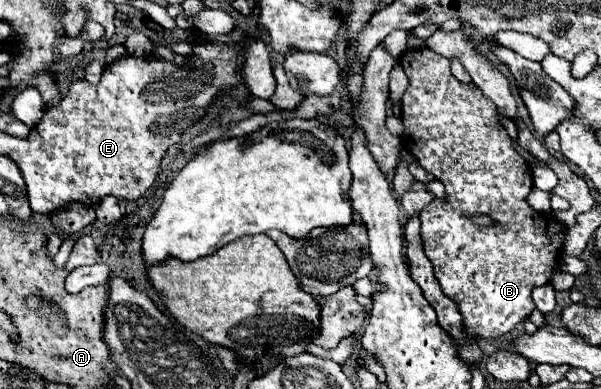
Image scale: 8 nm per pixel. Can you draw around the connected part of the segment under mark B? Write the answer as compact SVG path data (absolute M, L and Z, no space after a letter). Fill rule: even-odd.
M427 46L419 50L405 50L399 56L399 64L409 78L409 86L401 100L401 120L405 126L401 146L445 186L447 194L445 200L435 198L419 214L425 256L433 264L433 272L443 294L459 306L465 330L475 332L481 338L499 338L511 332L535 310L531 290L551 282L565 242L565 224L561 224L553 214L541 214L529 206L527 196L533 188L531 168L513 148L513 140L499 122L501 114L497 106L487 100L473 82L459 82L449 72L449 60ZM475 214L487 214L495 226L473 224L471 216Z

